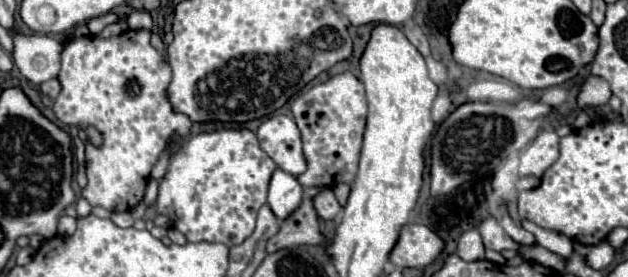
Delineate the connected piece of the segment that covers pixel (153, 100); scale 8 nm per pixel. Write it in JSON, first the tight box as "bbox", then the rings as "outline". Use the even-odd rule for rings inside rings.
{"bbox":[53,31,191,211],"outline":[[[125,31],[117,37],[101,39],[95,35],[71,39],[65,43],[65,49],[61,53],[61,93],[55,99],[53,111],[55,115],[67,123],[77,127],[93,125],[103,135],[103,147],[87,145],[87,187],[81,191],[81,195],[91,205],[101,205],[109,211],[131,211],[145,193],[149,173],[153,165],[157,163],[159,155],[169,147],[169,141],[183,139],[191,131],[191,121],[181,115],[173,113],[171,103],[167,99],[167,87],[171,81],[171,67],[165,63],[165,59],[151,47],[149,43],[151,31]]]}

